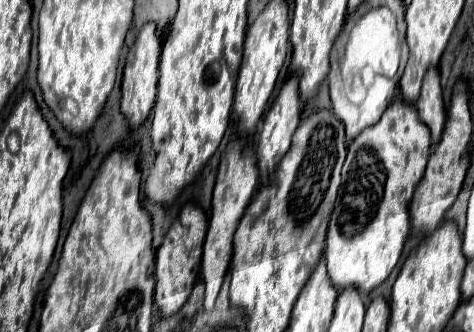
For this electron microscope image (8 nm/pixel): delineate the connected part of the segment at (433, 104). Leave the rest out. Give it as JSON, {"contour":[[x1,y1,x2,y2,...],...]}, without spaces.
{"contour":[[430,67,424,83,420,99,416,101,416,109,420,119,430,127,432,131,432,145,436,145,442,137,444,123,446,123,446,107,442,99,442,85,440,85,440,73,436,67]]}

